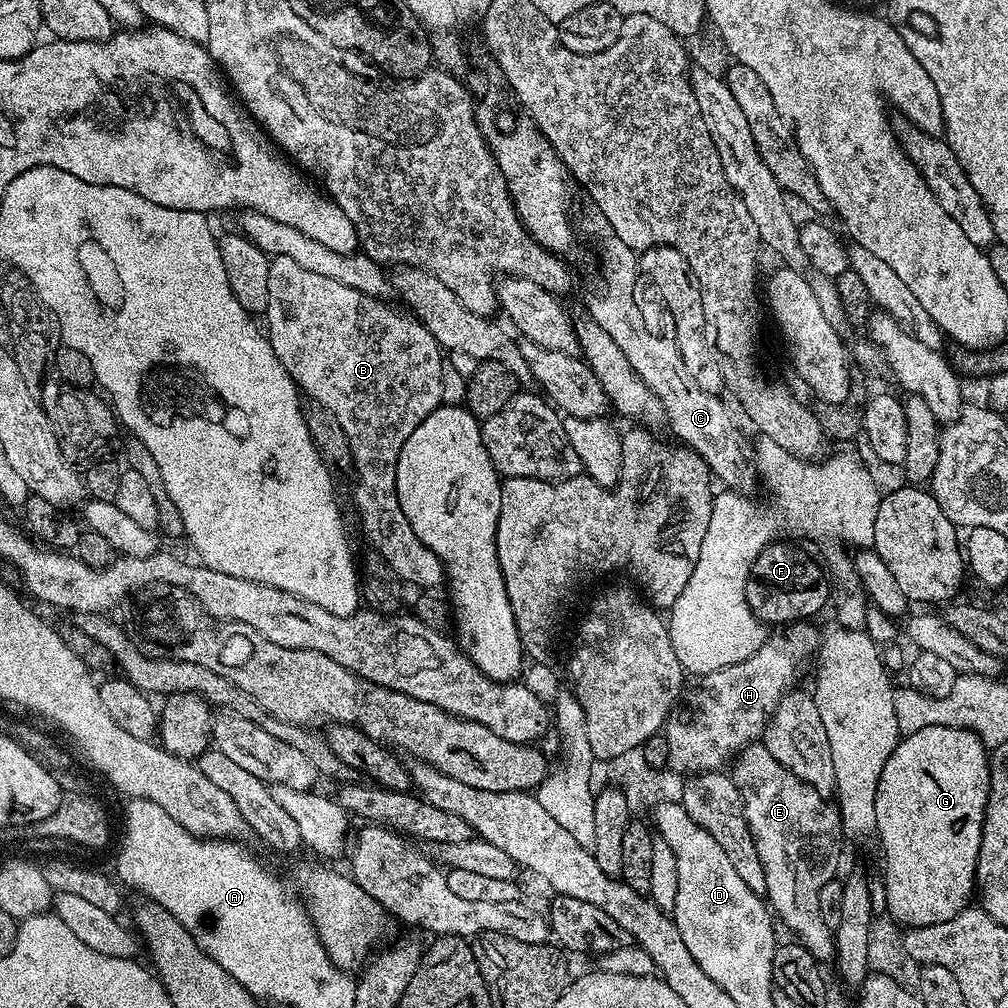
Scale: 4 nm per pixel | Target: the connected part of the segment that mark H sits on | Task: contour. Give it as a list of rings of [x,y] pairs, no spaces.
[[[815,623],[789,624],[777,631],[780,632],[777,636],[765,639],[764,645],[750,654],[750,658],[699,677],[697,684],[700,685],[692,692],[693,712],[677,728],[666,732],[671,771],[715,772],[723,769],[747,744],[755,744],[763,737],[768,717],[784,693],[795,685],[792,683],[796,680],[800,659],[811,657],[819,649],[820,632],[812,624]]]

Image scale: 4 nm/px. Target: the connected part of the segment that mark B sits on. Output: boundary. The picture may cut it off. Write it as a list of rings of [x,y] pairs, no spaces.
[[[285,256],[271,257],[270,302],[268,303],[268,311],[266,313],[266,319],[268,319],[266,335],[270,346],[274,350],[274,354],[278,354],[278,362],[282,362],[282,366],[286,366],[286,370],[290,374],[290,378],[295,382],[297,389],[307,399],[309,396],[316,403],[313,405],[319,406],[332,417],[336,427],[346,441],[346,452],[349,457],[352,455],[352,468],[356,471],[356,508],[360,511],[360,524],[364,527],[364,532],[368,535],[369,542],[372,543],[369,544],[371,551],[382,554],[382,558],[386,558],[386,562],[390,562],[394,574],[400,577],[405,585],[417,584],[417,589],[432,590],[435,589],[435,584],[443,585],[445,583],[444,565],[420,541],[418,534],[414,534],[410,522],[406,522],[406,514],[402,514],[402,506],[398,500],[396,471],[398,470],[398,454],[402,450],[406,438],[410,438],[410,434],[414,434],[414,429],[418,427],[418,422],[425,420],[434,409],[441,407],[445,403],[444,366],[446,370],[446,356],[441,349],[440,343],[430,334],[430,330],[426,330],[424,324],[411,315],[406,314],[406,316],[403,316],[402,313],[395,312],[390,305],[391,303],[375,300],[358,290],[350,290],[350,286],[342,286],[342,282],[333,282],[331,278],[325,278],[322,274],[314,274],[310,270],[302,270],[302,266],[298,266],[298,262],[294,262],[290,258]]]

